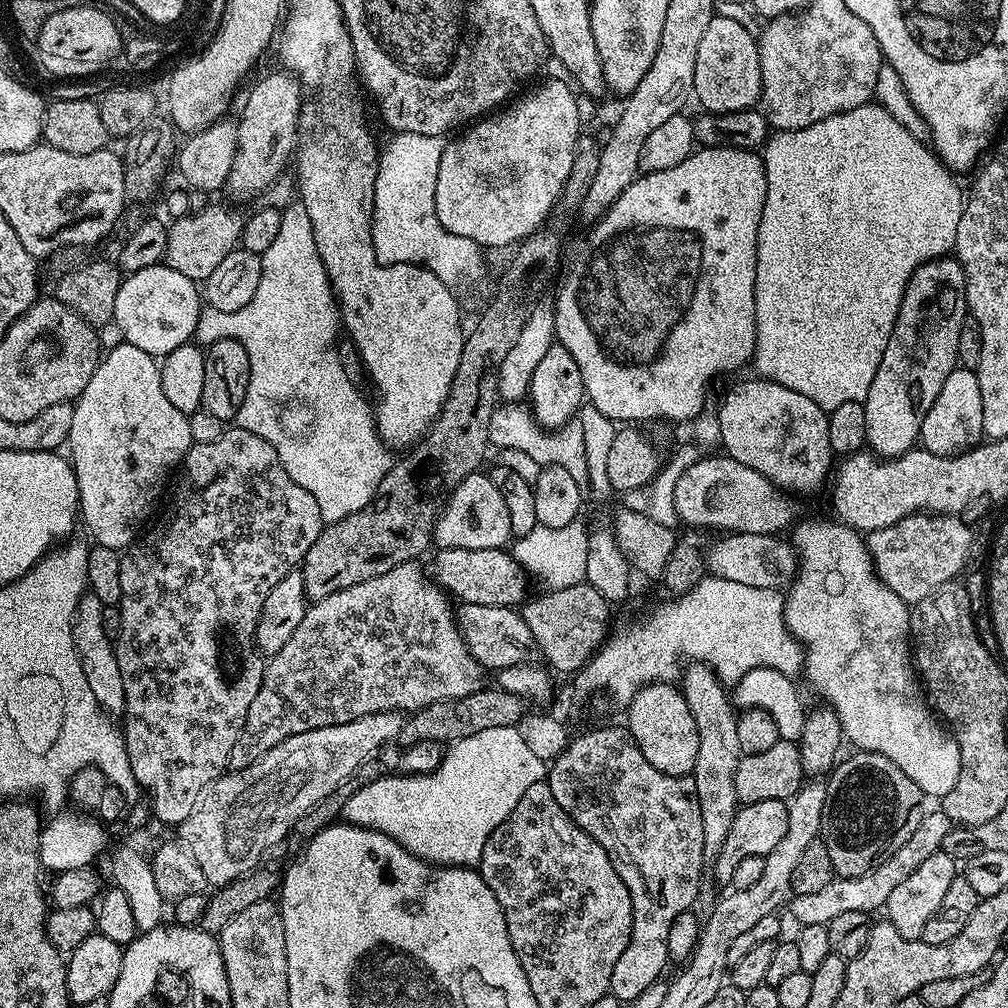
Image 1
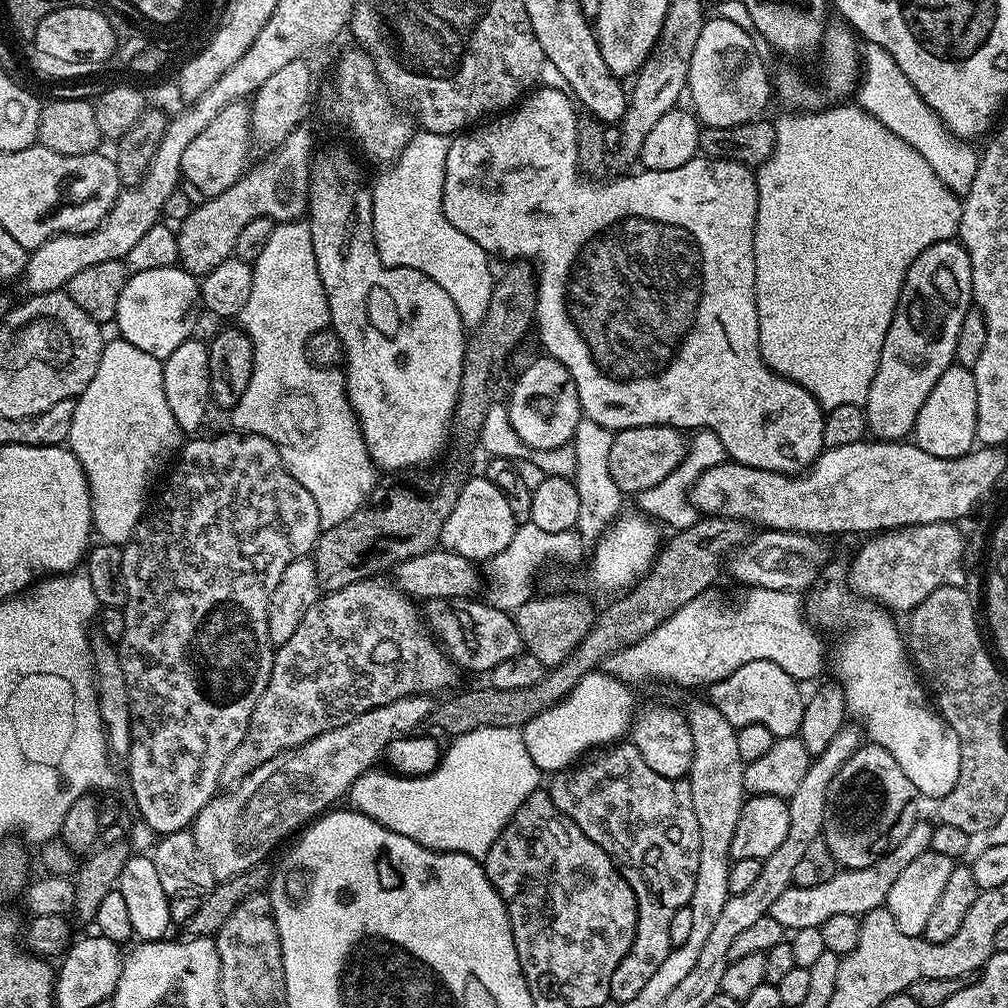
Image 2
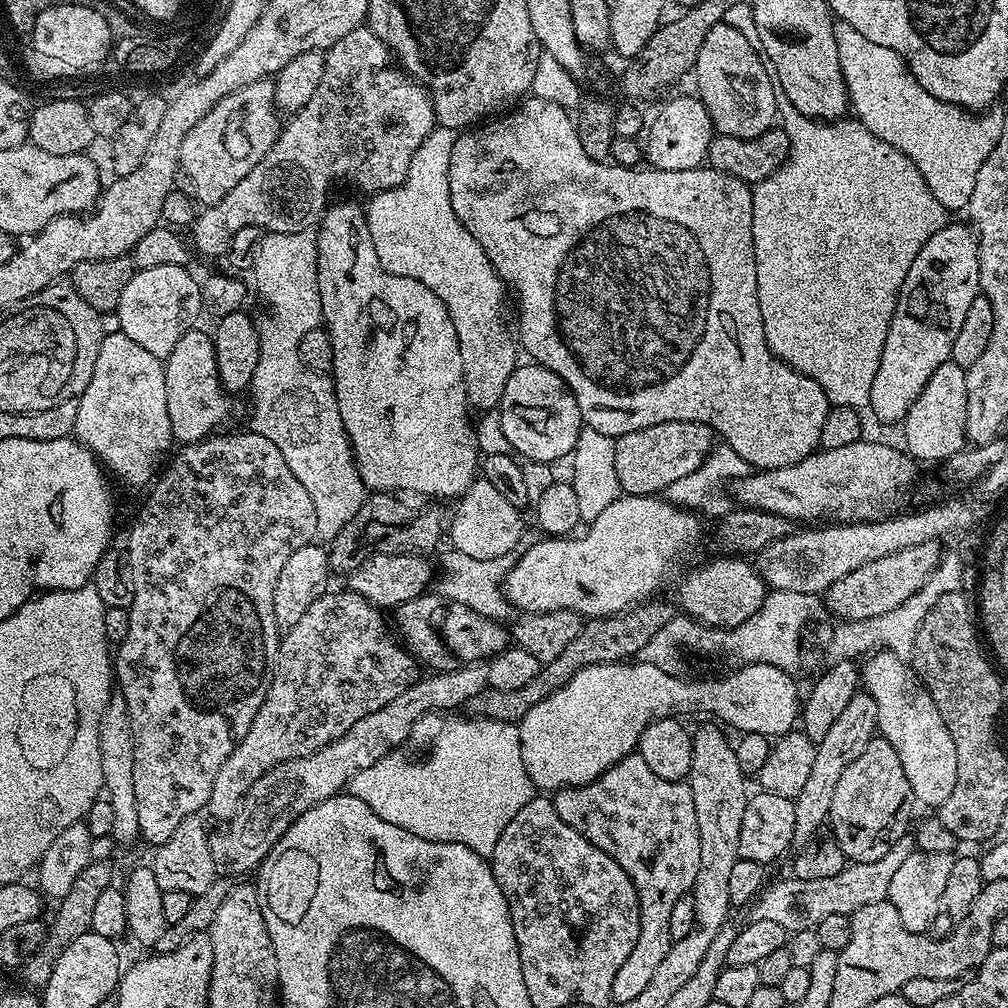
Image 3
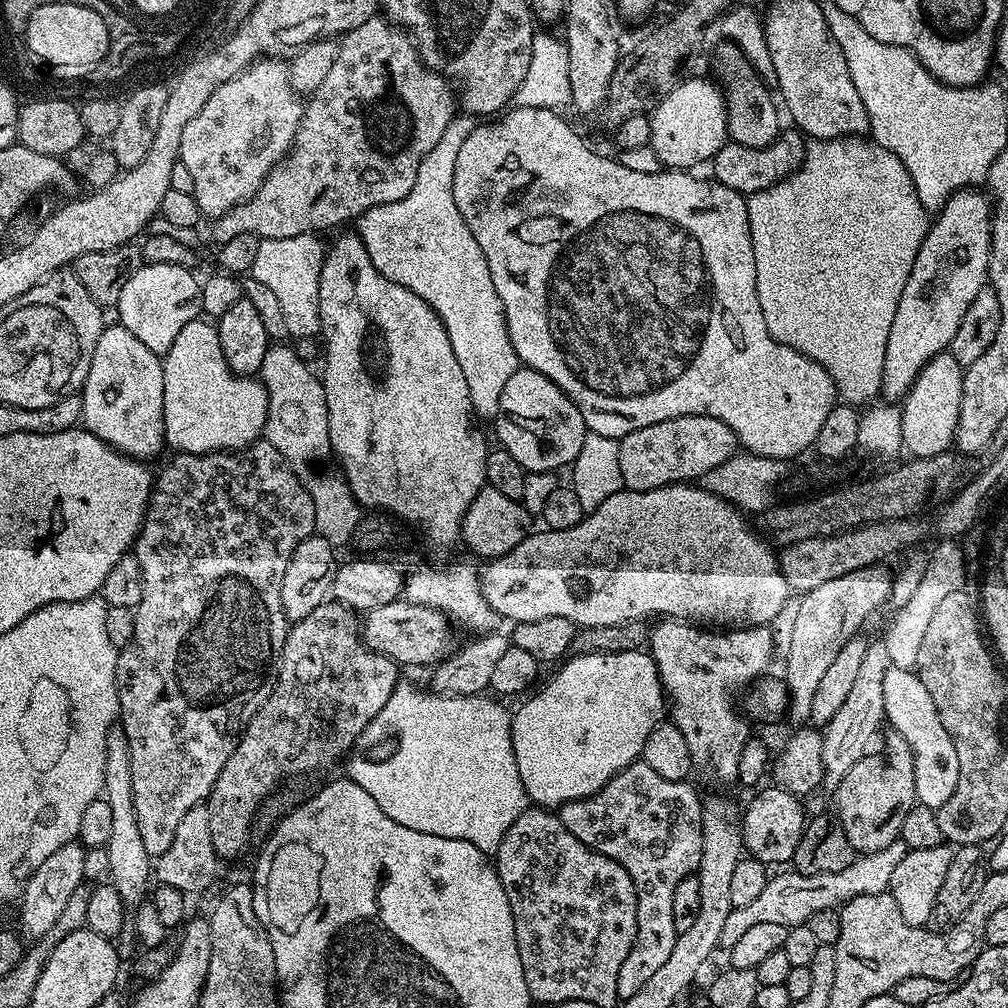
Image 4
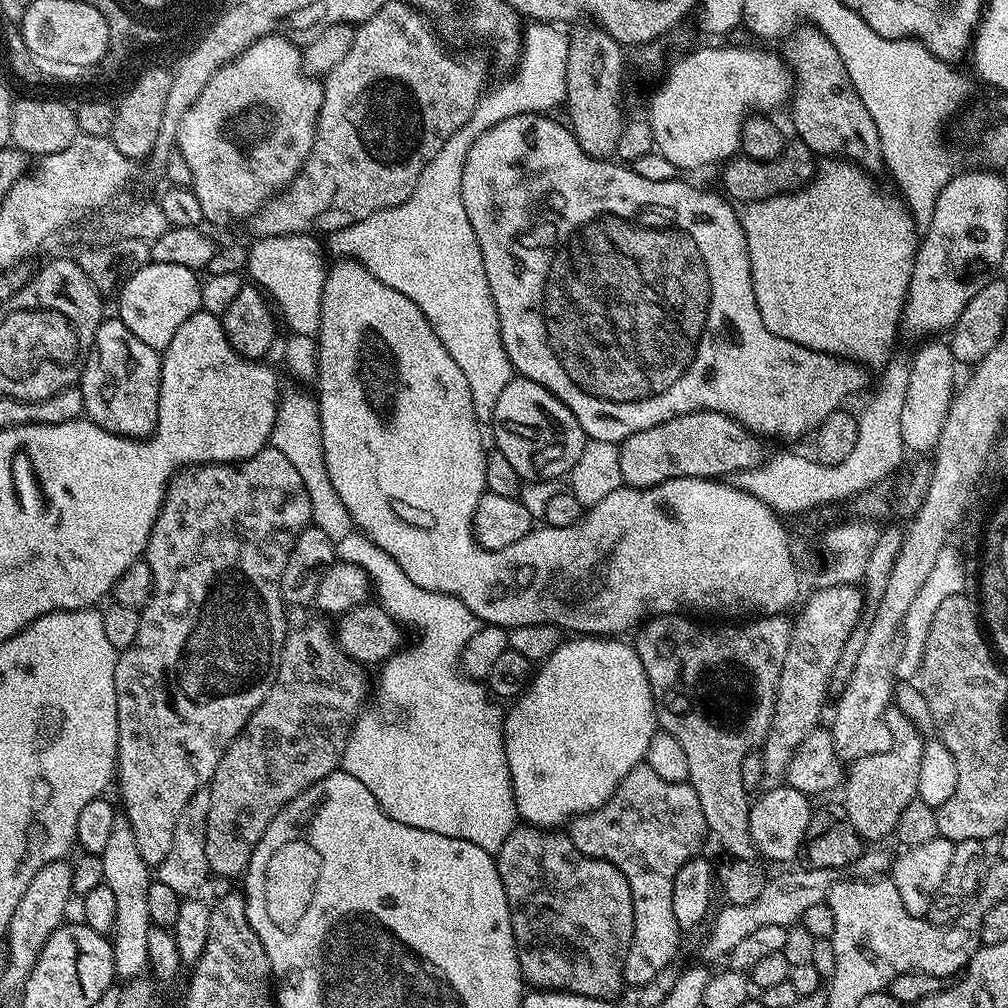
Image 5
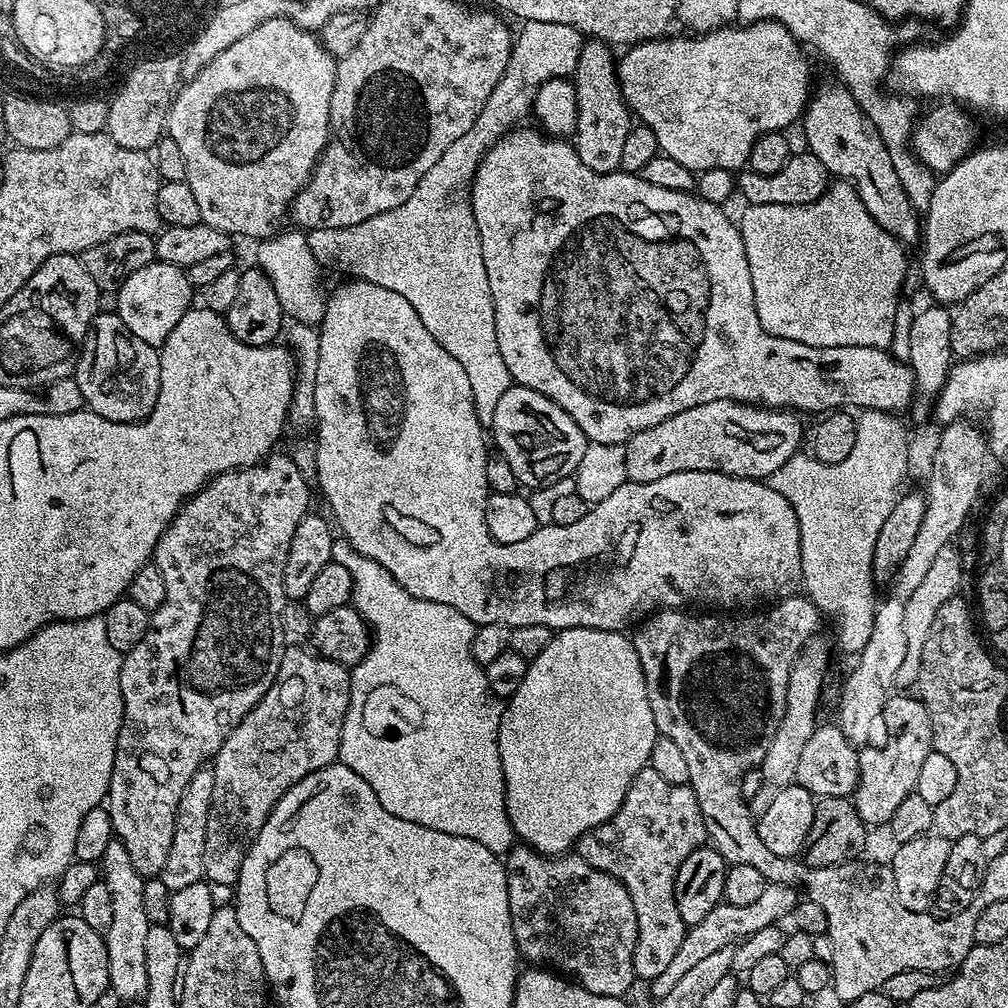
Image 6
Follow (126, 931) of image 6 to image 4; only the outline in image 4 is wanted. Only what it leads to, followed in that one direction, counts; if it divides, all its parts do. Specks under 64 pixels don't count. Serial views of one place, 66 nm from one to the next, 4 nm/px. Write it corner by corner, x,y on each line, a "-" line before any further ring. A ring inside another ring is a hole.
119,726
109,728
106,738
106,770
102,796
110,804
112,820
110,842
106,845
110,854
108,880
114,890
118,890
125,906
140,906
145,903
149,893
148,876
150,880
154,868
146,854
142,833
138,830
138,814
134,814
134,786
130,783
130,746
126,742
124,729

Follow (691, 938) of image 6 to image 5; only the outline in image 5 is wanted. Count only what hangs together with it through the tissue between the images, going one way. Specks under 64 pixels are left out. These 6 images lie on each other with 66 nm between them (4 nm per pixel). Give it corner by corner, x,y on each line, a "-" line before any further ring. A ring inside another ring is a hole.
808,868
804,872
784,872
781,876
773,875
769,879
766,890
754,898
754,902
746,902
746,906
734,906
725,903
720,913
711,917
707,925
708,937
704,940
704,956
708,960
716,960
727,957
738,942
742,942
753,930
762,926
782,926
788,928
795,925
806,914
809,906
818,906
825,903
828,892
834,883
833,870
822,870
821,868

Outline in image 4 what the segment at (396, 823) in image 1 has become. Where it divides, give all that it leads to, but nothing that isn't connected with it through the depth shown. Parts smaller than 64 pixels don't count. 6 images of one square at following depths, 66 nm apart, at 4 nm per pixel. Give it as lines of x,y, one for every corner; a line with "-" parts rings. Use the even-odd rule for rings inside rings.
397,683
396,688
386,702
386,706
364,727
363,734
365,741
380,740
383,736
396,736
396,749
385,760
367,760
364,756
353,755
351,757
353,760
348,764
347,779
358,782
358,786
362,786
362,790
366,790
366,794
370,794
370,798
374,798
374,802
378,802
382,814
386,814
386,818
399,822
402,826
410,826
410,830
422,830
422,834
438,834
442,838
465,840
474,846
478,846
478,850
482,850
485,854
495,854
502,842
502,838
506,834
506,830
510,830
510,826
514,826
514,822
530,804
526,790
522,786
522,778
518,778
518,762
514,762
512,712
509,709
504,709
500,704
495,704
495,702
500,702
497,702
488,694
479,696
446,696
431,690
423,692
422,689
415,688
412,684
404,683

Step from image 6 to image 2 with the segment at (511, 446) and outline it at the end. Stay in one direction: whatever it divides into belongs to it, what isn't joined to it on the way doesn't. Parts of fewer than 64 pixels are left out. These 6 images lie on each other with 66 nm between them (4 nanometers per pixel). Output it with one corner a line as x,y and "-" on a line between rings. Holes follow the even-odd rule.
540,354
533,364
521,370
520,377
512,384
512,393
506,397
506,405
514,433
533,453
571,445
582,418
580,395
570,370
547,354

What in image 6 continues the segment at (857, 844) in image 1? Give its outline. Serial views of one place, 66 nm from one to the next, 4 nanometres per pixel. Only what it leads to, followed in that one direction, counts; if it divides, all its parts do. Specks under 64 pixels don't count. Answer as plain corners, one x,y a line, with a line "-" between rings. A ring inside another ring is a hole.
889,695
884,704
884,717
888,741
881,748
862,748
860,777
856,783
854,803
858,818
865,826
887,825
894,818
894,810
908,795
916,791
918,774
922,774
922,762
934,751
932,746
932,719
926,706
915,695

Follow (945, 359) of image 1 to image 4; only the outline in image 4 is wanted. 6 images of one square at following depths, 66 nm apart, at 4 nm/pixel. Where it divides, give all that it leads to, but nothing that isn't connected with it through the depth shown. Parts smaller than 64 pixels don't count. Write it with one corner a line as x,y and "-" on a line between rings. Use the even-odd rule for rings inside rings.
955,192
931,221
926,238
918,250
918,258
914,258
914,270
910,270
910,278
906,278
906,290
902,290
902,298
898,298
898,310
894,310
894,326
890,326
890,338
886,338
886,362
882,366
880,379
883,399
903,401
922,368
940,352
948,351
948,344
962,323
966,309
970,302
974,302
974,294
978,294
978,290
988,284
994,204
981,192

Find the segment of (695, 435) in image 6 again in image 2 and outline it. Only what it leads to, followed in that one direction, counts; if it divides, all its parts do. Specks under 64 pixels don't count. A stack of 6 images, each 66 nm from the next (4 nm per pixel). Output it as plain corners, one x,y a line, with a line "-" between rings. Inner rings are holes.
668,424
622,428
613,435
610,446
610,478
617,489
637,494
656,486
682,462
689,441
685,433

